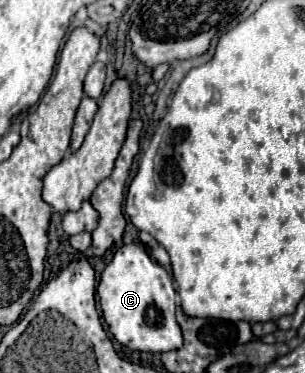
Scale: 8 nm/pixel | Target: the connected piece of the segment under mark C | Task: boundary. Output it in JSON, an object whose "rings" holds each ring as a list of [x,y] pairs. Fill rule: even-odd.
{"rings":[[[131,243],[115,251],[111,263],[101,273],[97,295],[103,317],[121,345],[149,353],[165,353],[183,345],[181,327],[175,321],[177,293],[173,289],[173,279],[143,247]]]}

